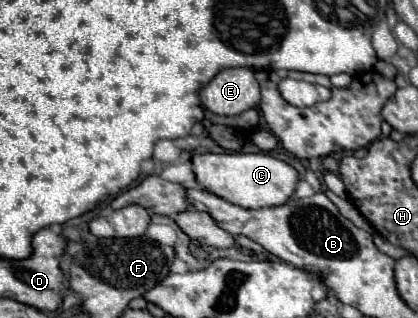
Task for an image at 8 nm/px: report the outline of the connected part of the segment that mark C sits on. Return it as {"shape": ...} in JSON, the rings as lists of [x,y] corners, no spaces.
{"shape":[[[204,153],[192,158],[196,180],[208,192],[222,196],[224,200],[234,200],[242,208],[266,208],[280,206],[288,202],[298,184],[298,172],[290,164],[274,158],[269,153]]]}

